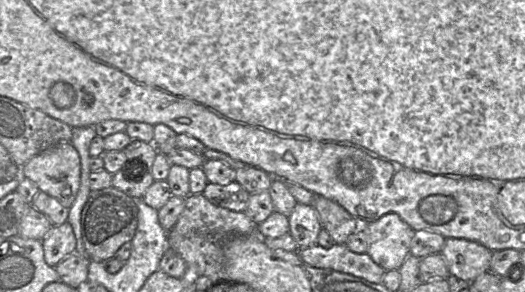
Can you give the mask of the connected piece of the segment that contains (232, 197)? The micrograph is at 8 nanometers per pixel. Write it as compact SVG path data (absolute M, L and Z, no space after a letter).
M237 181L227 185L208 182L202 194L212 204L236 212L245 212L250 196Z

